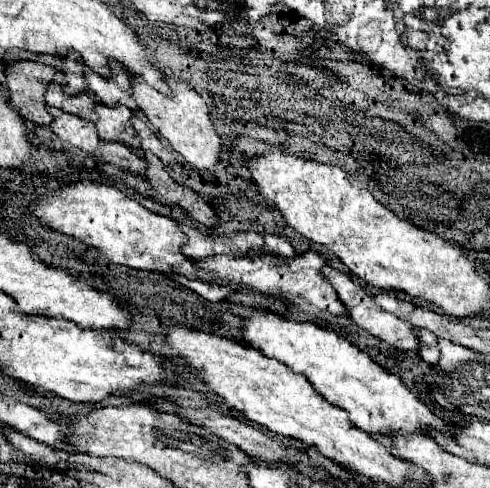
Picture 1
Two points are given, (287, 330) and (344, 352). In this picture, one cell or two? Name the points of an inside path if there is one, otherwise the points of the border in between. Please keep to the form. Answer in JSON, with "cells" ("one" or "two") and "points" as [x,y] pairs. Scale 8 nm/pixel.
{"cells":"one","points":[[327,352]]}

